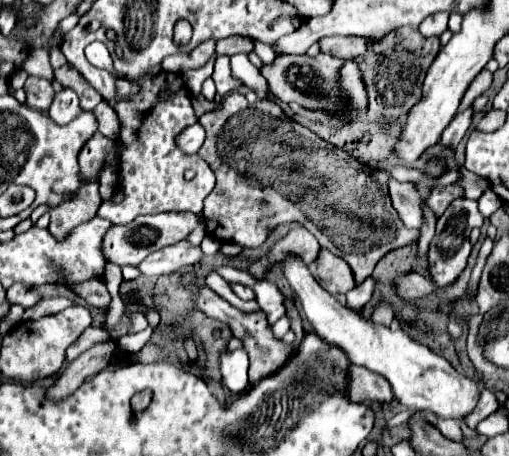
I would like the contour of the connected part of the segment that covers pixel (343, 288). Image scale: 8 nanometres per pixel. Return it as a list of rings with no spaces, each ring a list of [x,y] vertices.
[[[321,247],[317,259],[311,263],[309,269],[321,287],[325,287],[332,294],[343,295],[355,287],[351,267],[325,247]]]

